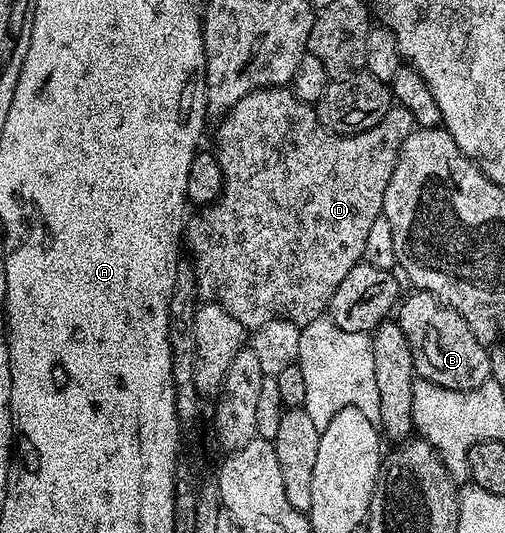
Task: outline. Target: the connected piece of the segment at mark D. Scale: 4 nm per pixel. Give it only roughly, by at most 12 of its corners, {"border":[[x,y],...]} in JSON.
{"border":[[292,89],[218,122],[186,221],[246,328],[326,313],[415,128],[332,134]]}

